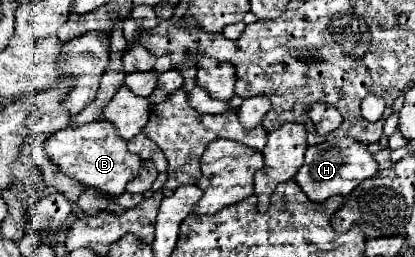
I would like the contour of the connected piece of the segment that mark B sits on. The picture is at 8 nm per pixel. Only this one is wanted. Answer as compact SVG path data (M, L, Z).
M98 120L80 128L58 130L46 140L44 150L50 162L56 164L62 174L88 188L94 188L100 196L120 196L126 184L136 178L142 164L138 154L128 152L126 142L120 140L114 124L108 124L106 120Z

